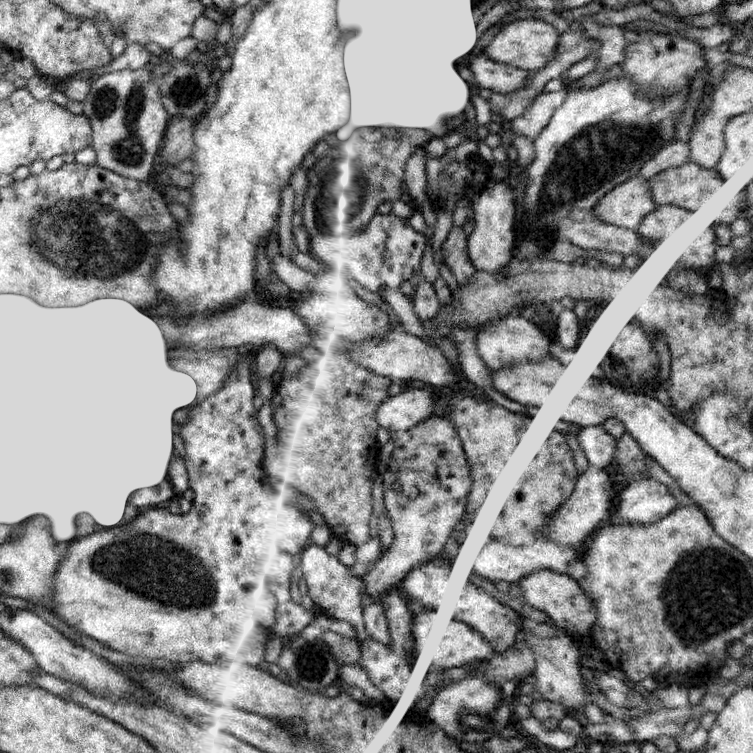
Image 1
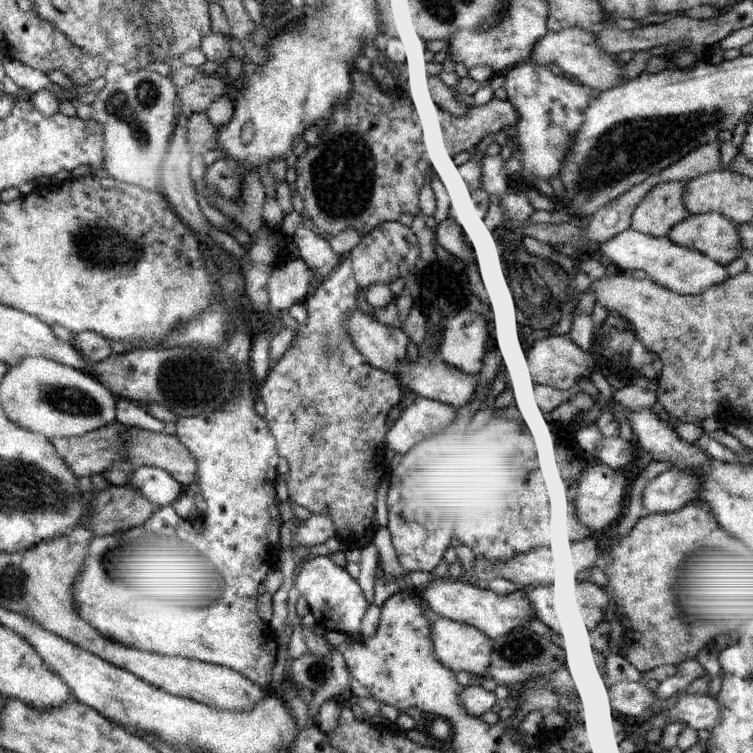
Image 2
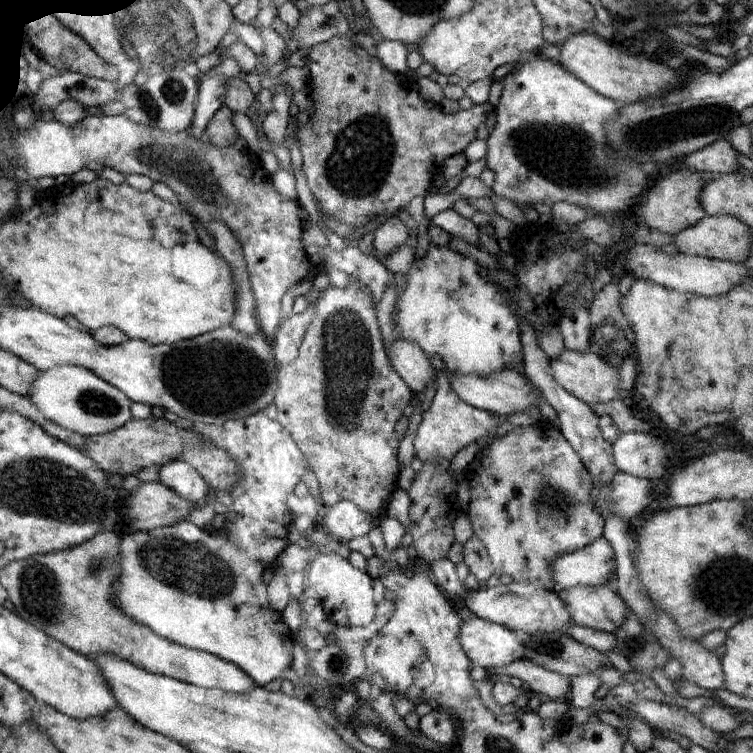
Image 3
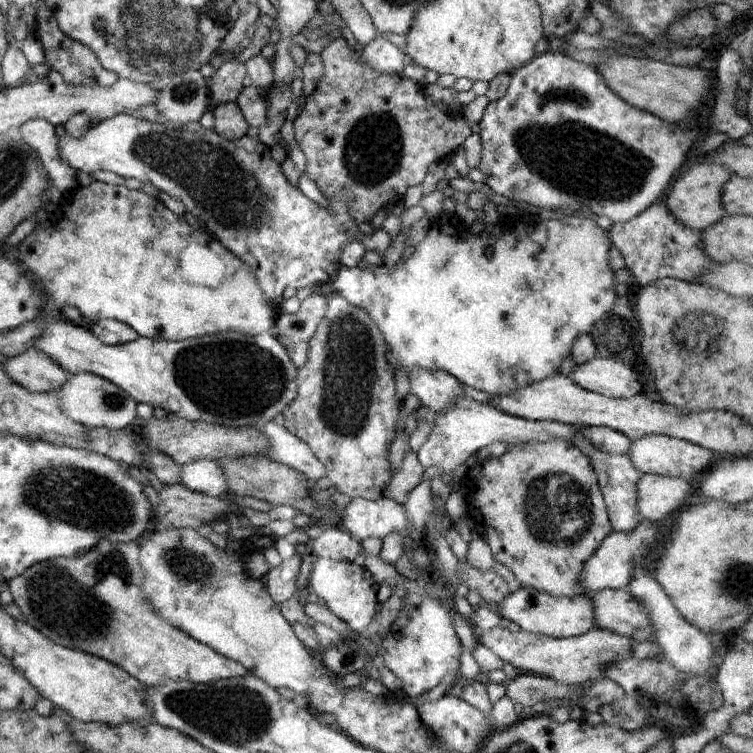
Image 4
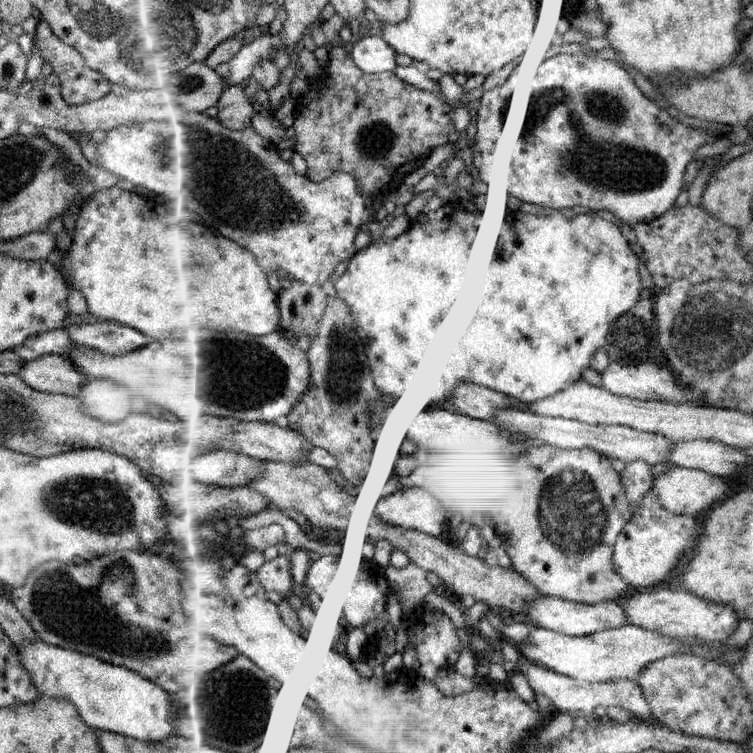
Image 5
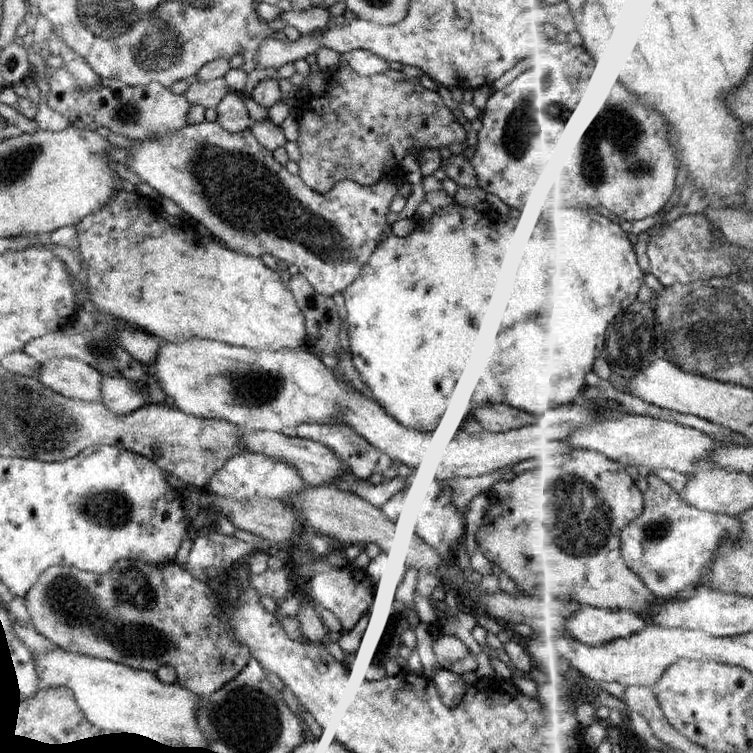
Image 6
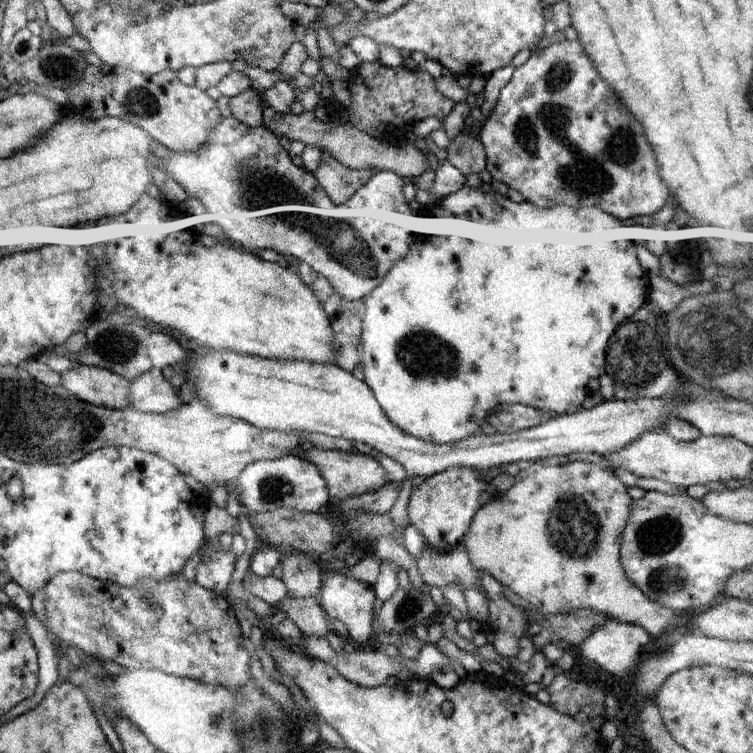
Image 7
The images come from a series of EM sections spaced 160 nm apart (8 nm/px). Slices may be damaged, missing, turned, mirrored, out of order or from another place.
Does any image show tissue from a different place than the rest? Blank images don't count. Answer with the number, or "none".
none

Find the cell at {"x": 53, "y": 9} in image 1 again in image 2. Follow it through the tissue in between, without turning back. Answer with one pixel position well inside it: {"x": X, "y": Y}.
{"x": 21, "y": 36}

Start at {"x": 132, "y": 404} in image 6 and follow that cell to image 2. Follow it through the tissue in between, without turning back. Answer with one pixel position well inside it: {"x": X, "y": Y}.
{"x": 56, "y": 402}

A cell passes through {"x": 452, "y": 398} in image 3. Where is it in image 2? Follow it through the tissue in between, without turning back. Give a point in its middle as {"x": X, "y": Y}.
{"x": 425, "y": 418}

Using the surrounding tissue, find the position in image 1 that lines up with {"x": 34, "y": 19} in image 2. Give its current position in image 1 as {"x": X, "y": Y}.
{"x": 38, "y": 11}

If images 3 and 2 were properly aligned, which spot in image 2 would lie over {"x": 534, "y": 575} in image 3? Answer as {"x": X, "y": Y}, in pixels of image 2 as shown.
{"x": 524, "y": 578}

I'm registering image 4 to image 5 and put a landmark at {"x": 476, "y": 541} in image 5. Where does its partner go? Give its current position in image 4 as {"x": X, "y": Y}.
{"x": 467, "y": 543}

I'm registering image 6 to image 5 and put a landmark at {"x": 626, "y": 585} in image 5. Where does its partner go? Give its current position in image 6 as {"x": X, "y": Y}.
{"x": 629, "y": 586}

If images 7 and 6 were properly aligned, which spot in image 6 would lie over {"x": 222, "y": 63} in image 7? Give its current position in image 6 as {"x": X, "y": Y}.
{"x": 213, "y": 67}

